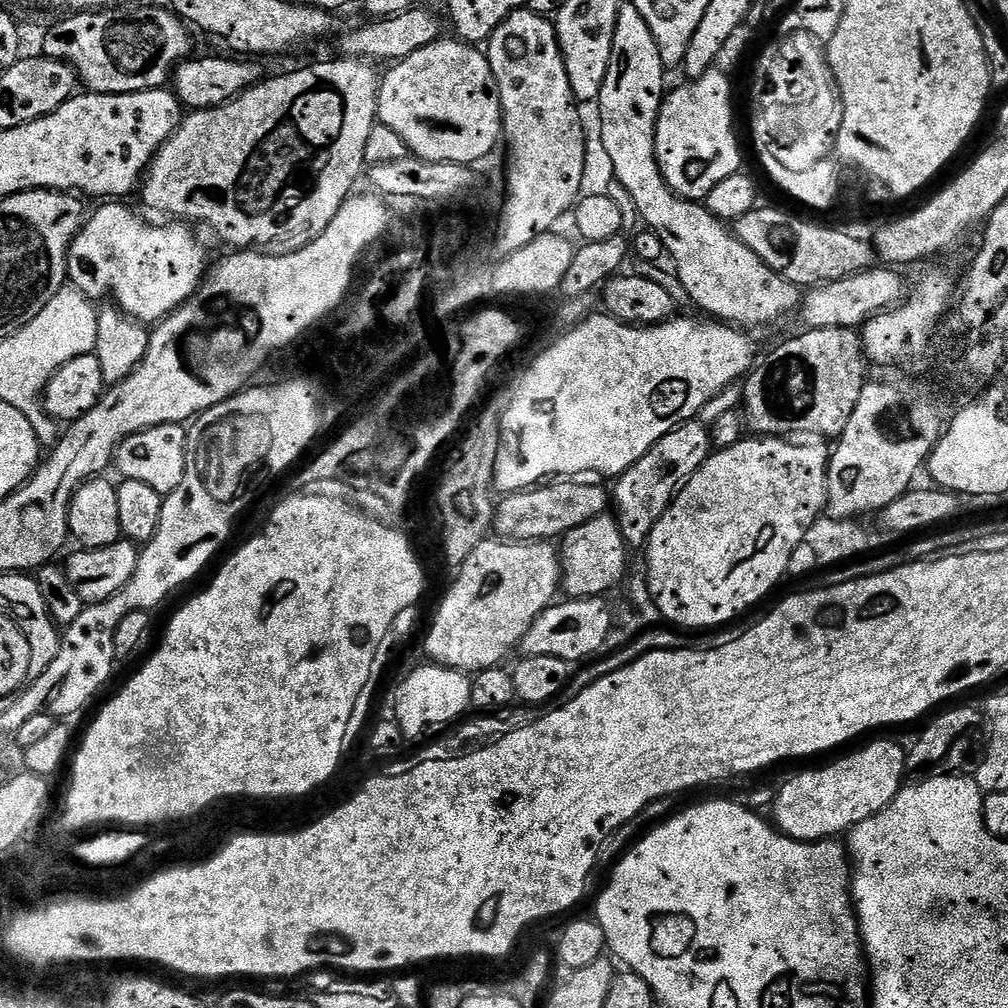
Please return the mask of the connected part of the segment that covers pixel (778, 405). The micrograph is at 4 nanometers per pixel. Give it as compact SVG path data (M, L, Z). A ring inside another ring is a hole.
M808 328L763 360L742 384L742 415L749 433L760 438L838 438L844 433L869 379L870 364L857 329Z

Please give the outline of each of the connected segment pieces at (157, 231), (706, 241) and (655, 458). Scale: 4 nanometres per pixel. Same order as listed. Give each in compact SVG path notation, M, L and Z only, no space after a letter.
M104 202L96 213L89 215L85 219L80 233L72 239L72 245L68 248L68 280L71 287L77 288L82 294L86 294L88 299L93 302L100 302L103 296L113 296L115 307L119 308L125 316L131 316L133 320L145 325L155 326L160 321L165 320L175 308L180 308L189 300L199 288L200 283L204 281L206 273L210 268L210 259L208 260L208 252L200 245L200 240L195 236L193 229L184 222L168 222L172 224L147 224L144 220L139 220L134 213L128 208L123 208L120 202Z
M630 2L621 3L620 13L614 26L614 42L610 62L606 70L604 85L600 91L600 144L608 155L608 164L616 175L618 183L624 187L626 195L632 199L636 212L645 220L647 227L658 238L662 238L664 251L676 263L676 276L684 287L684 292L709 317L731 324L741 330L764 328L767 324L776 324L783 316L797 311L802 303L801 289L779 276L750 246L746 246L736 236L735 231L725 221L708 211L703 203L685 200L666 182L664 172L656 157L656 123L660 117L660 108L664 105L666 69L662 54L658 54L658 42L646 26L646 18Z
M689 422L663 436L646 455L634 462L634 466L621 474L615 481L616 489L611 489L610 500L620 522L620 532L629 546L647 545L648 535L658 518L662 518L677 492L707 462L713 451L711 431L705 425L703 428L700 422Z

